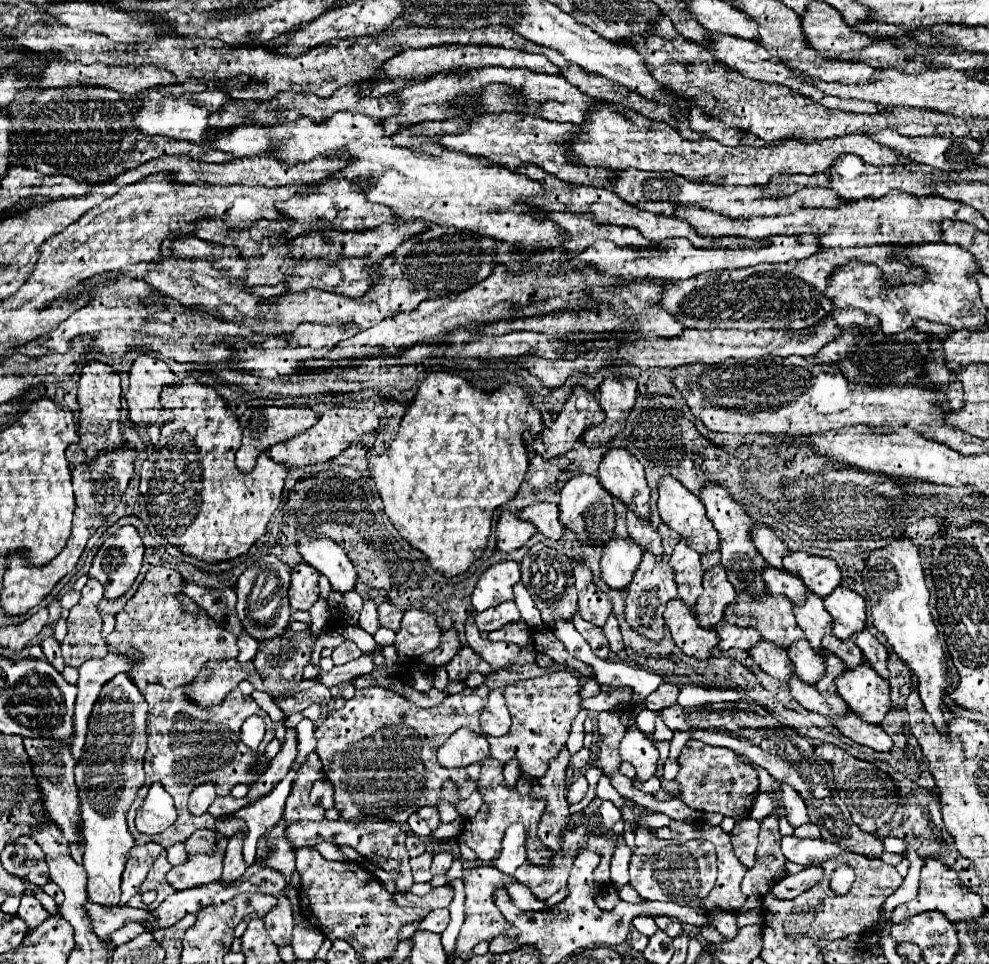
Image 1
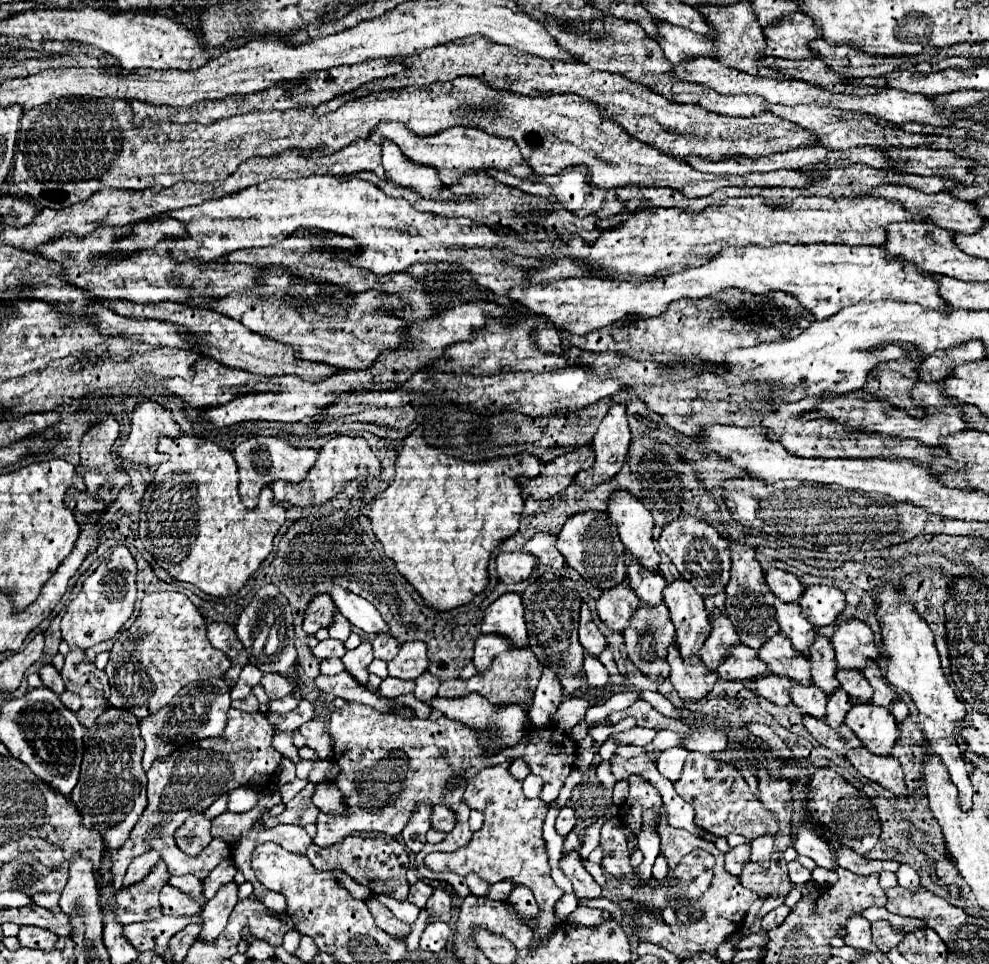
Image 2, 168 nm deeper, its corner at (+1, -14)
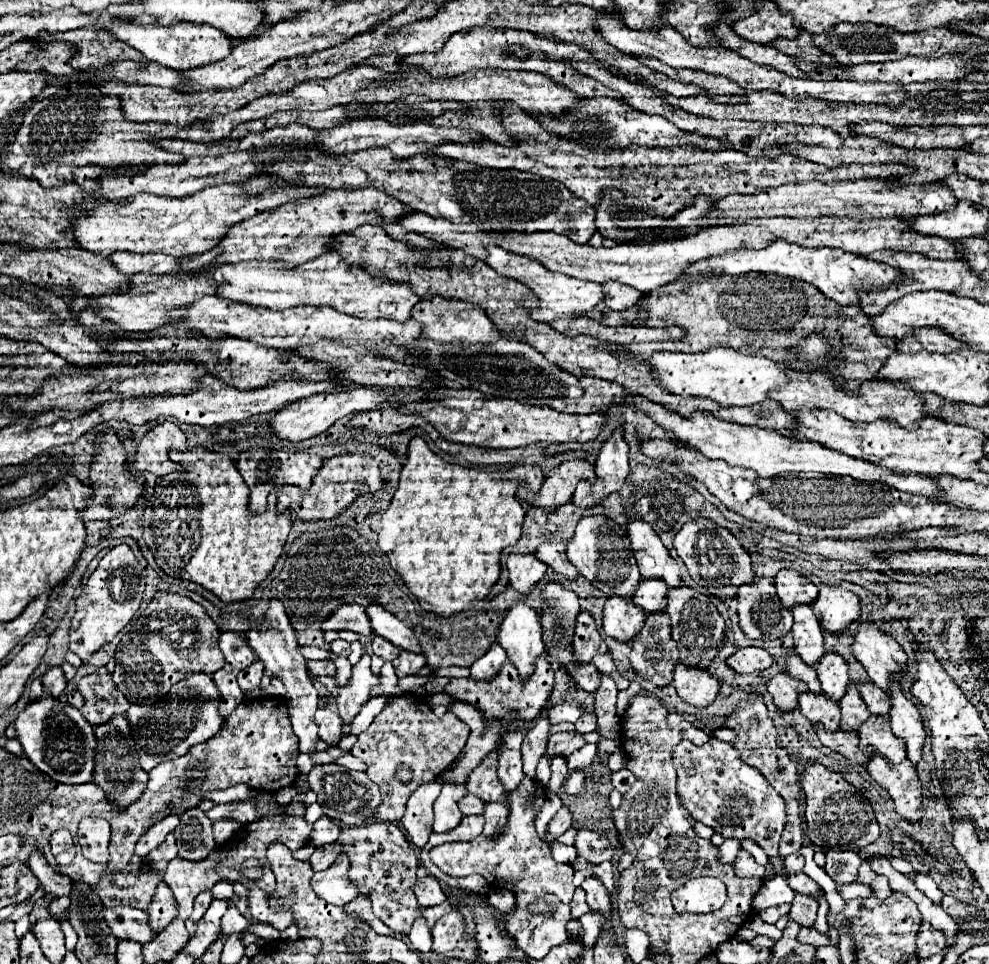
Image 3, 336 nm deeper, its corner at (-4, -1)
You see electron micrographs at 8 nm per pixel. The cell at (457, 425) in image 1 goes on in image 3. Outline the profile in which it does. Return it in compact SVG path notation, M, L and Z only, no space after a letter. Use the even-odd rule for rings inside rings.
M414 437L408 445L400 485L390 507L382 513L368 515L366 523L378 533L378 549L388 555L392 569L418 599L420 607L438 617L452 617L462 609L468 609L474 601L484 599L500 579L500 553L506 547L516 545L524 521L524 507L516 499L516 489L518 485L526 485L536 493L542 481L540 467L532 465L490 473L444 463L428 449L422 437Z

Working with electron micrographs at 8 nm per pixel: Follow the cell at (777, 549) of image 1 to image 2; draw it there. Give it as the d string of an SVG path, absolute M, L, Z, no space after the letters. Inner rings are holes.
M769 566L765 570L765 580L769 590L783 602L797 602L803 594L803 584L797 580L797 576L775 566Z

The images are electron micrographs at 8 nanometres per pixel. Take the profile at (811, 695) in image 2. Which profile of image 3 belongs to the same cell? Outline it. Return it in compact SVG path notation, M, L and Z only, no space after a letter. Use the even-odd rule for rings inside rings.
M802 693L800 695L800 711L810 721L810 725L822 725L826 731L840 729L840 709L830 699L822 699L820 695Z

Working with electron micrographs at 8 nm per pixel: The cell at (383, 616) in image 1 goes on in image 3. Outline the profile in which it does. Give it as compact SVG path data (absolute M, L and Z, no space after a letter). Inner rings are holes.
M374 635L374 639L372 639L372 653L382 657L384 661L394 661L400 655L400 649L392 647L392 643L388 643L386 639L380 639L378 635Z

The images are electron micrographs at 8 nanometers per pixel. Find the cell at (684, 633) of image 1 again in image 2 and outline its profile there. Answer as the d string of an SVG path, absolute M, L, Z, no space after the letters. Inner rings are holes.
M671 644L667 650L667 662L671 666L671 682L681 698L685 700L701 700L713 688L717 680L717 672L709 670L703 662L691 664L683 660L677 644Z

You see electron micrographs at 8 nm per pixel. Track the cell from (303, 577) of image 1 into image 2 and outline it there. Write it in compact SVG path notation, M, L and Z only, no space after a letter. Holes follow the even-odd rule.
M315 594L305 610L305 618L303 618L303 630L307 634L315 634L319 628L329 626L333 622L333 612L335 612L335 604L331 604L331 596L329 594Z

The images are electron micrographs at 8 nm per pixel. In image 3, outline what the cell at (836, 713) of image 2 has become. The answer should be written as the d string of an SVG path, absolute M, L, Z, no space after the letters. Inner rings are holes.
M848 685L848 691L838 705L842 711L842 731L858 731L860 725L870 717L870 711L866 709L856 685Z

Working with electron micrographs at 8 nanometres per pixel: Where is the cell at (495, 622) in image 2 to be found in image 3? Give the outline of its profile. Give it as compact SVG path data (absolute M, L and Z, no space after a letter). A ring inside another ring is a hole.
M514 603L514 607L506 611L498 631L498 643L510 663L518 669L522 681L528 681L534 673L536 659L546 653L538 613L526 603Z

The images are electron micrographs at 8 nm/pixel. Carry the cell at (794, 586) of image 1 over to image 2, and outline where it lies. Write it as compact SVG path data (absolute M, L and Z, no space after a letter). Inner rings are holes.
M777 598L775 610L777 610L777 622L781 632L791 638L795 650L807 652L807 644L811 644L811 640L815 638L815 626L801 616L799 606L793 602L781 602Z

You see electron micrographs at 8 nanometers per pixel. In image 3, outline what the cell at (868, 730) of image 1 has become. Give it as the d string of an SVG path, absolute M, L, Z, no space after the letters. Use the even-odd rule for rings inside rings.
M874 755L868 763L868 773L890 795L894 801L894 811L902 819L918 823L924 817L920 779L908 759L900 763L900 767L892 767L886 759Z

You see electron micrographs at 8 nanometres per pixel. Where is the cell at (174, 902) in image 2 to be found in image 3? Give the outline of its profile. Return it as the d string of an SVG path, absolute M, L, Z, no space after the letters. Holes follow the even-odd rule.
M164 881L156 887L146 913L148 913L148 923L154 933L160 933L174 919L176 903L172 903L172 895L170 895L168 885Z

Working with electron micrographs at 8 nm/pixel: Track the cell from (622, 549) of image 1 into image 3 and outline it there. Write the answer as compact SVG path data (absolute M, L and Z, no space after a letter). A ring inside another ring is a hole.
M606 599L602 627L608 637L622 643L632 643L640 633L644 619L644 611L636 611L636 605L630 599Z

